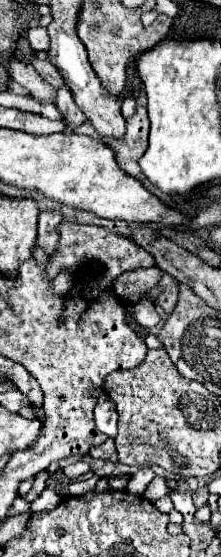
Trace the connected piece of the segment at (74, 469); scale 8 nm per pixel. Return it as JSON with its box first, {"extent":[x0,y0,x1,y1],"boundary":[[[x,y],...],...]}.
{"extent":[63,461,89,479],"boundary":[[[75,461],[75,463],[67,465],[67,467],[63,467],[63,473],[65,473],[69,479],[75,479],[75,477],[87,473],[87,471],[89,471],[89,463],[85,463],[85,461]]]}

